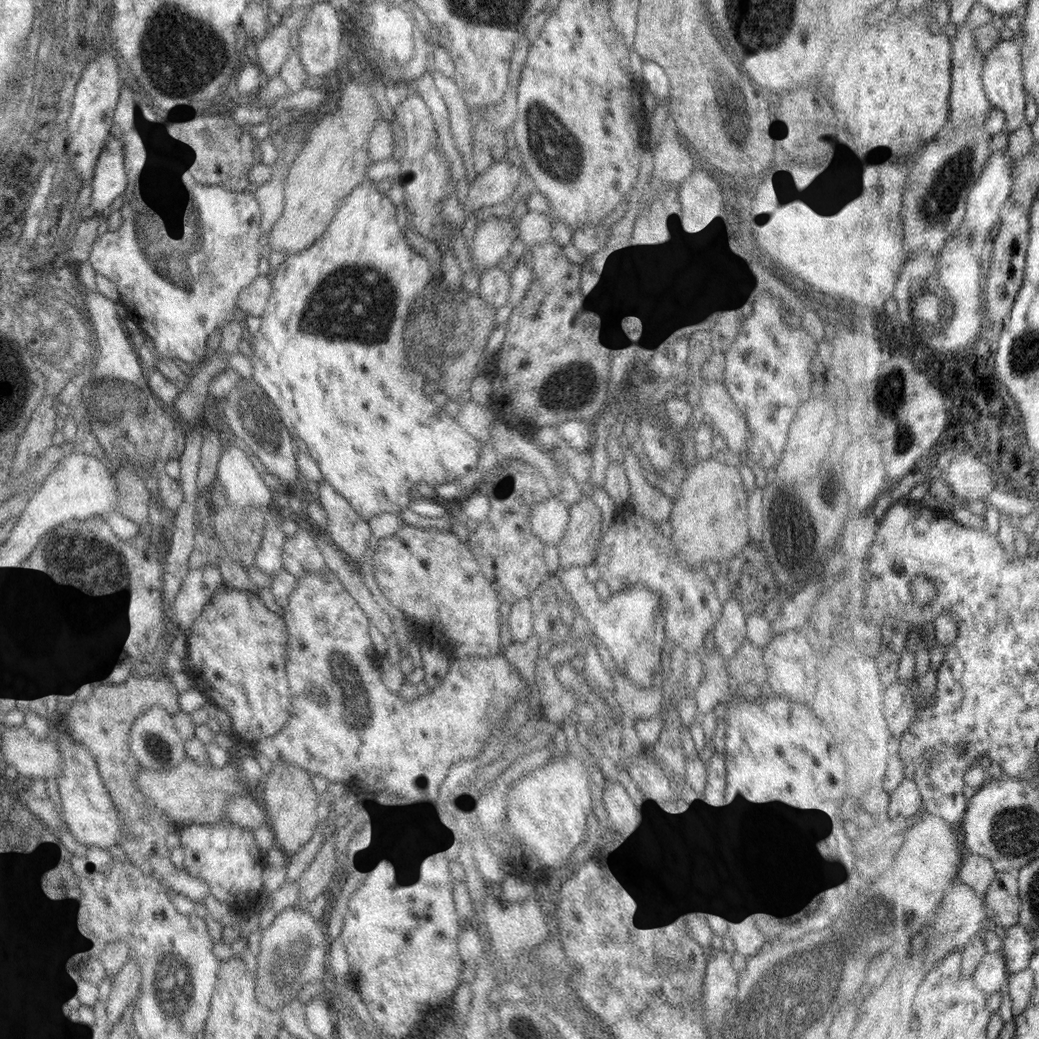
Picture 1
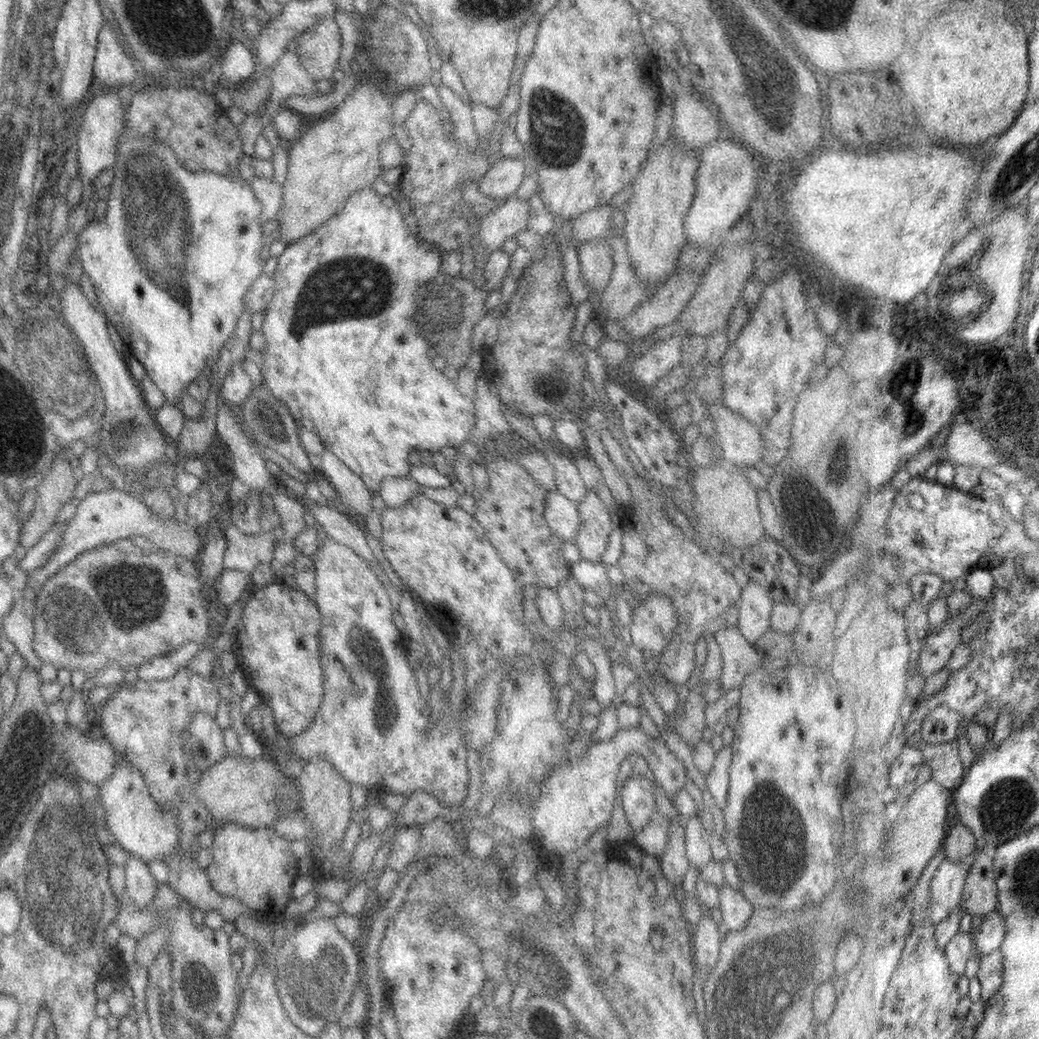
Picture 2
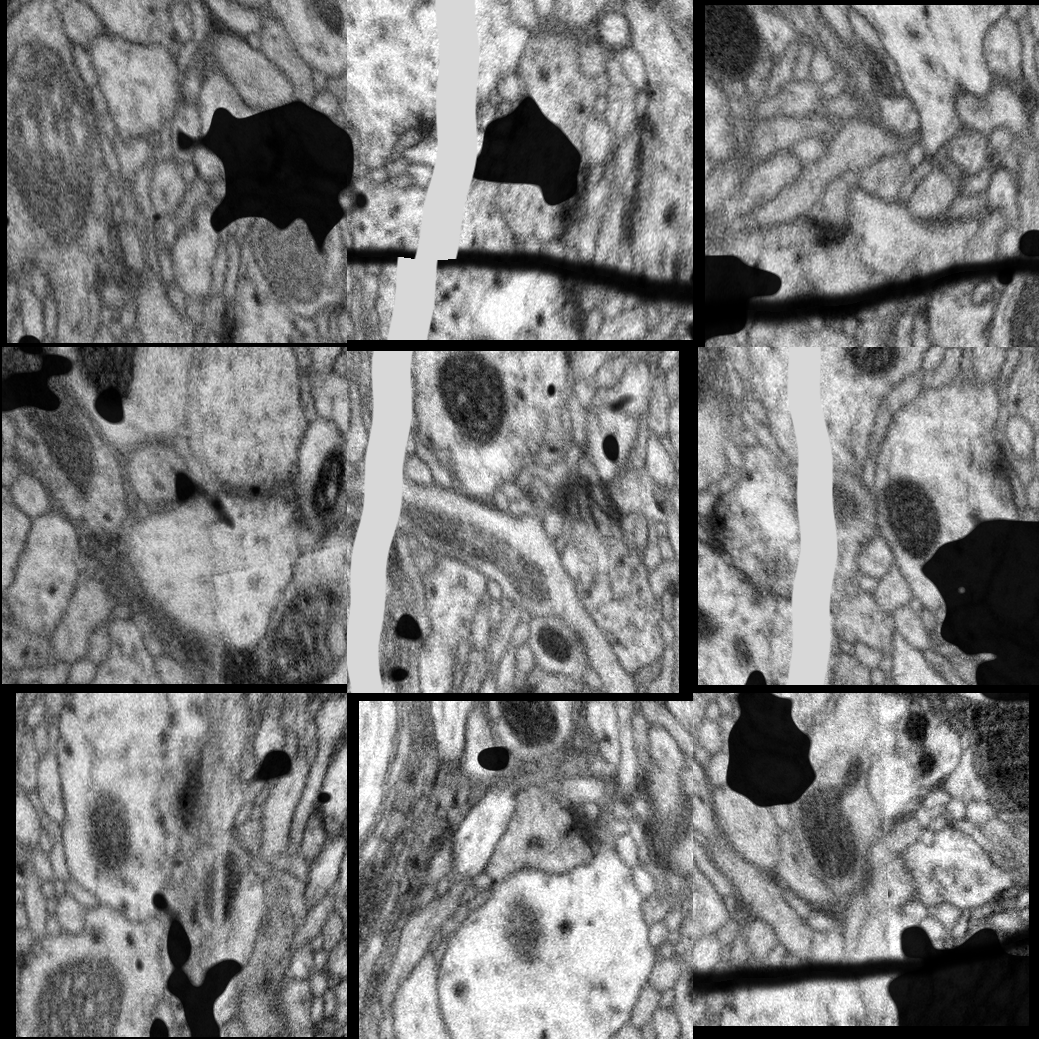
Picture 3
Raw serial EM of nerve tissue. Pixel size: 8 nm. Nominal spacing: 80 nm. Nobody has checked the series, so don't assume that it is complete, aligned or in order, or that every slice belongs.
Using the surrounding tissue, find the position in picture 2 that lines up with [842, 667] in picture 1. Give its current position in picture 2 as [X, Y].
[865, 639]

